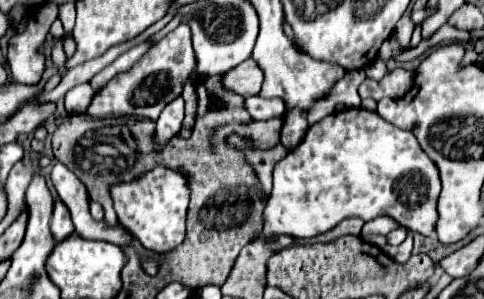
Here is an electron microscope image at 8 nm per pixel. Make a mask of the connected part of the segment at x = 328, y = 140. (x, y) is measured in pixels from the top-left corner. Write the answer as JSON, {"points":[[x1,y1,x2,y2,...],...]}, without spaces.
{"points":[[345,108,309,126,303,142,275,166,273,190,265,202,261,234,265,234,265,238,271,238,273,234,287,234,293,238,315,238,319,234,329,232,341,220,351,216,359,216,365,222,377,216,391,216,413,232,433,236,437,222,435,206,439,192,439,170,433,160,421,150,417,138,411,132,385,122,371,110]]}

